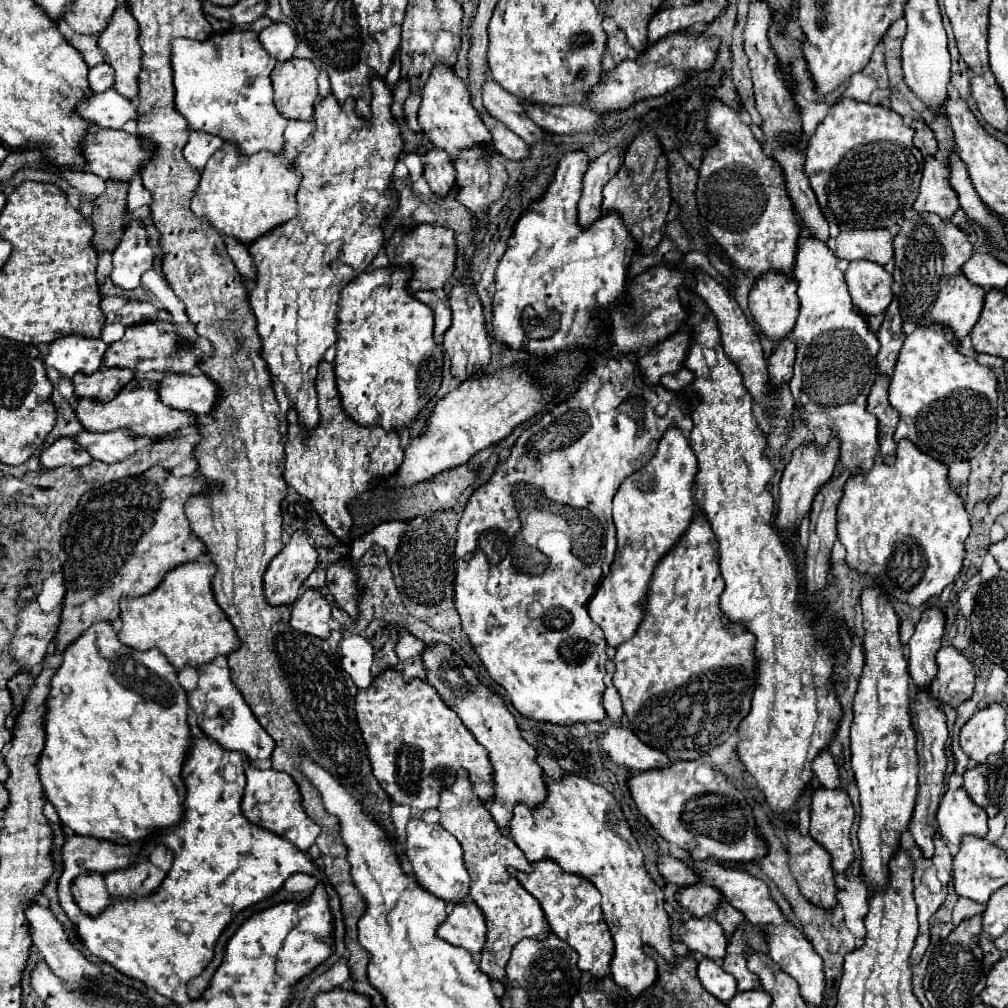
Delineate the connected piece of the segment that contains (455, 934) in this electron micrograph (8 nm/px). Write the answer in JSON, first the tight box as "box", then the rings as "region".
{"box":[438,898,486,954],"region":[[[466,898],[460,904],[452,906],[452,912],[438,926],[438,938],[462,946],[472,954],[478,954],[486,942],[486,922],[478,904]]]}

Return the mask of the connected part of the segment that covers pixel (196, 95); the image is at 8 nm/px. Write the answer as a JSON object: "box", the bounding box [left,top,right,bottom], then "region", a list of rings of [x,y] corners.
{"box":[172,32,286,156],"region":[[[226,32],[226,34],[212,34],[204,42],[176,38],[172,50],[172,68],[174,68],[174,88],[176,88],[176,108],[186,118],[188,128],[194,132],[206,132],[212,136],[220,136],[226,142],[232,142],[240,154],[252,156],[256,152],[272,152],[278,154],[286,140],[284,128],[286,118],[278,114],[272,102],[272,70],[276,66],[276,58],[270,58],[266,50],[262,50],[256,32]]]}

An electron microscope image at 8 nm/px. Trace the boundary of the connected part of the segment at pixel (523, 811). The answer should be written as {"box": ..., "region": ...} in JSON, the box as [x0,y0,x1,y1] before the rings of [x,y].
{"box":[510,776,676,1000],"region":[[[564,776],[560,782],[546,778],[546,784],[548,798],[544,804],[534,810],[524,804],[514,806],[510,834],[528,862],[544,858],[554,860],[564,872],[578,874],[600,890],[604,920],[616,944],[610,962],[612,978],[630,1000],[636,1000],[658,980],[656,962],[644,952],[644,946],[654,948],[670,966],[676,962],[670,940],[670,918],[664,908],[664,892],[648,876],[642,850],[638,848],[618,802],[606,788],[578,776]]]}

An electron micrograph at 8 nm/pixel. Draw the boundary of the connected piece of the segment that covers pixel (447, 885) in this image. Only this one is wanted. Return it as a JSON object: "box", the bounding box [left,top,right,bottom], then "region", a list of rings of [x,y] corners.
{"box":[406,818,470,902],"region":[[[410,818],[406,824],[406,856],[412,862],[418,884],[430,894],[446,902],[460,902],[468,896],[470,876],[464,866],[462,846],[440,824],[428,824],[422,818]]]}

